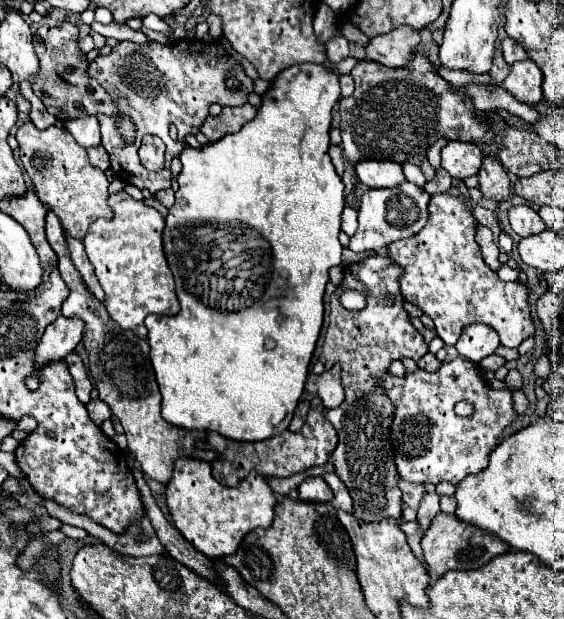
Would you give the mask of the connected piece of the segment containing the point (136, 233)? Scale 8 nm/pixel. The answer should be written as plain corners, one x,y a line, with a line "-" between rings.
125,191
109,195
109,207
113,209
113,219
97,219
83,239
85,253
95,267
95,275
107,295
105,309
111,319
123,329
131,329
137,337
145,339
147,329
143,319
149,313
175,315
179,311
179,299
175,295
175,279
167,265
163,253
163,215
147,207
143,201
135,201

